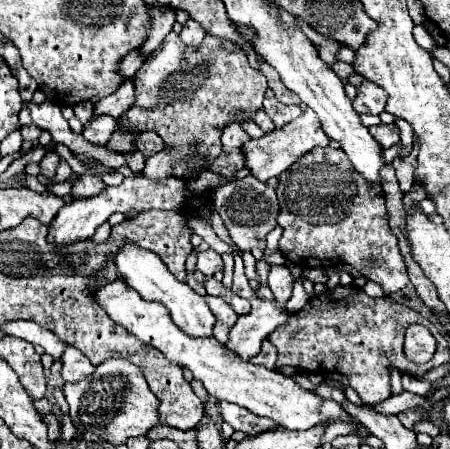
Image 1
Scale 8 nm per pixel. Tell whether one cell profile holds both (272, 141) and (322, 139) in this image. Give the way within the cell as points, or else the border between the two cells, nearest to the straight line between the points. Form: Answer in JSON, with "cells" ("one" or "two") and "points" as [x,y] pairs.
{"cells":"one","points":[[297,133]]}

